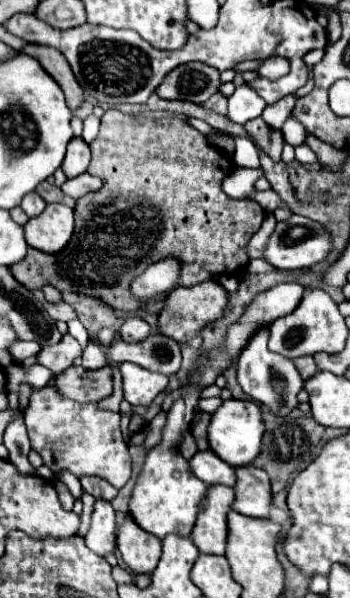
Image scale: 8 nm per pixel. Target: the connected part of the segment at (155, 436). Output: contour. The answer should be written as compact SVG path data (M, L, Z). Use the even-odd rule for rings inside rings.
M159 412L149 424L147 424L147 434L145 434L145 450L151 450L153 446L157 446L163 438L163 426L167 422L167 412Z

